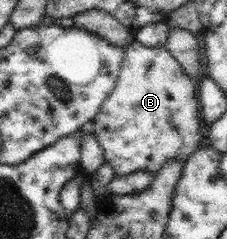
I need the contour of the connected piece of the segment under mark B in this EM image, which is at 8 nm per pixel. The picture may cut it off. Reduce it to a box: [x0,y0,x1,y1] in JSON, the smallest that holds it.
[91,39,206,177]

